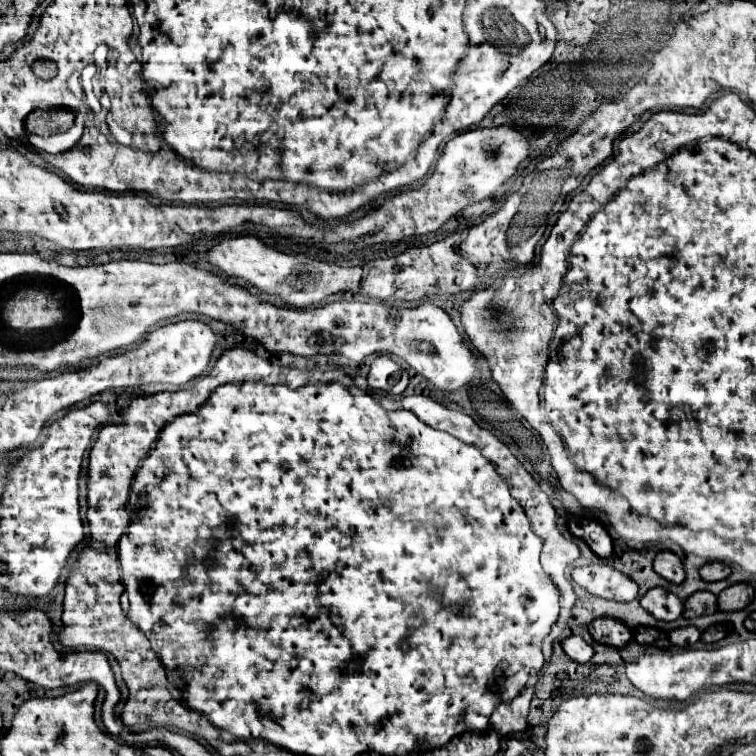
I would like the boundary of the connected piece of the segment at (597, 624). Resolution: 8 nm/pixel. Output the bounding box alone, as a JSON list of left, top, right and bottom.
[590,618,632,646]

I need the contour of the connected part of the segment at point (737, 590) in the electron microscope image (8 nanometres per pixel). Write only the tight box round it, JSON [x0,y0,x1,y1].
[718,584,754,612]

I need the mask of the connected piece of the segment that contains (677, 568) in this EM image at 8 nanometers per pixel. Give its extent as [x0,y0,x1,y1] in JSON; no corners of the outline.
[654,552,684,584]

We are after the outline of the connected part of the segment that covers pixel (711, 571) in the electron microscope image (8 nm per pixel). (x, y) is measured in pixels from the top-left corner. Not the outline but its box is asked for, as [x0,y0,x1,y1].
[700,562,730,582]

